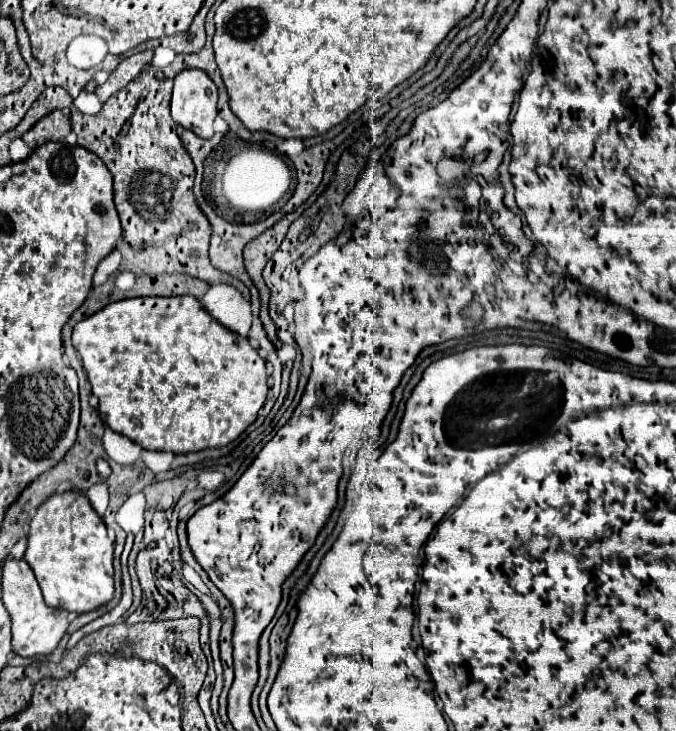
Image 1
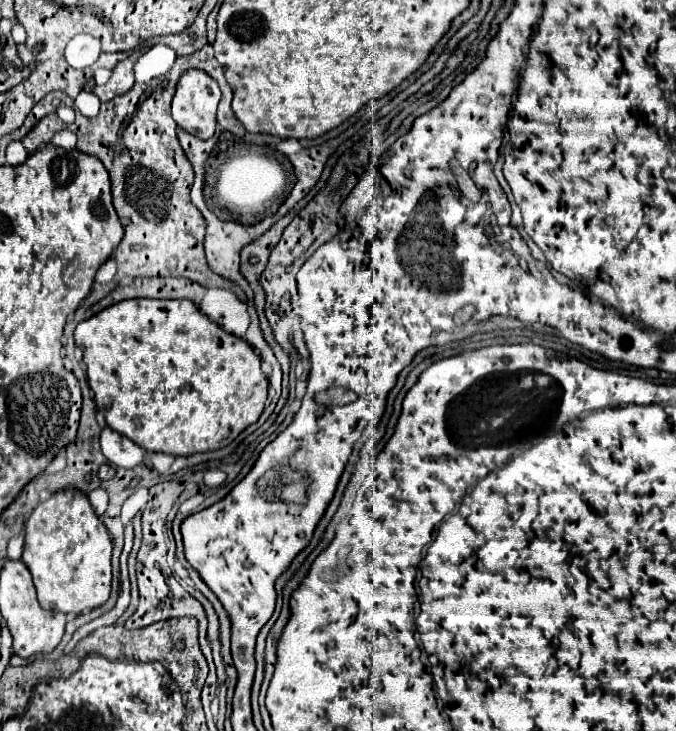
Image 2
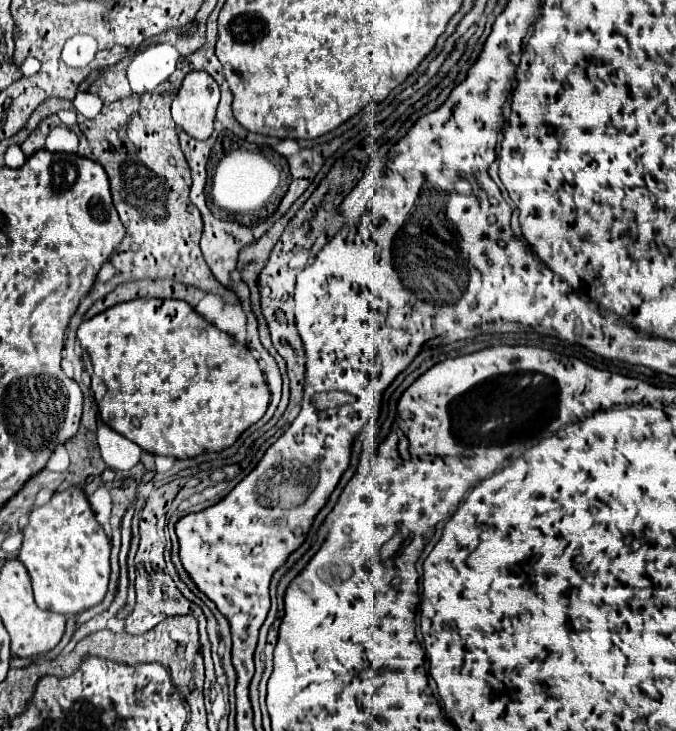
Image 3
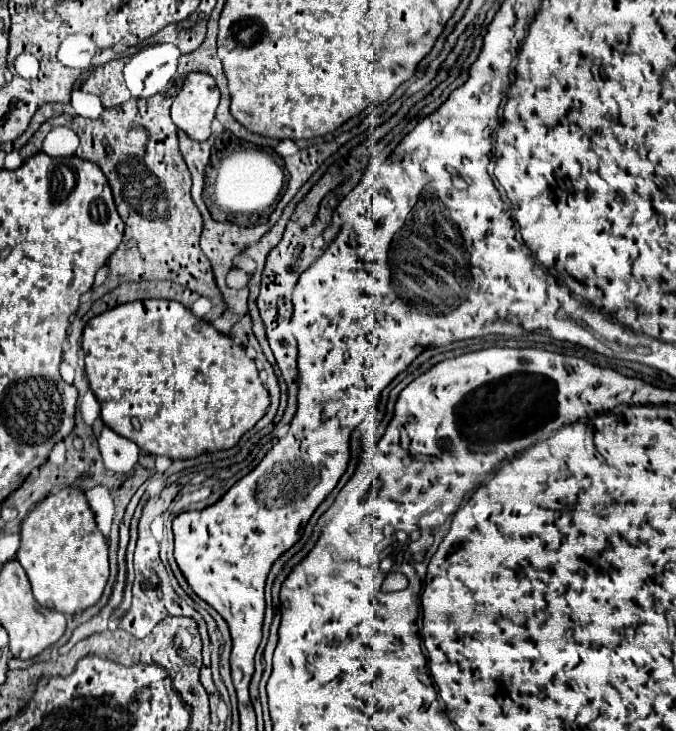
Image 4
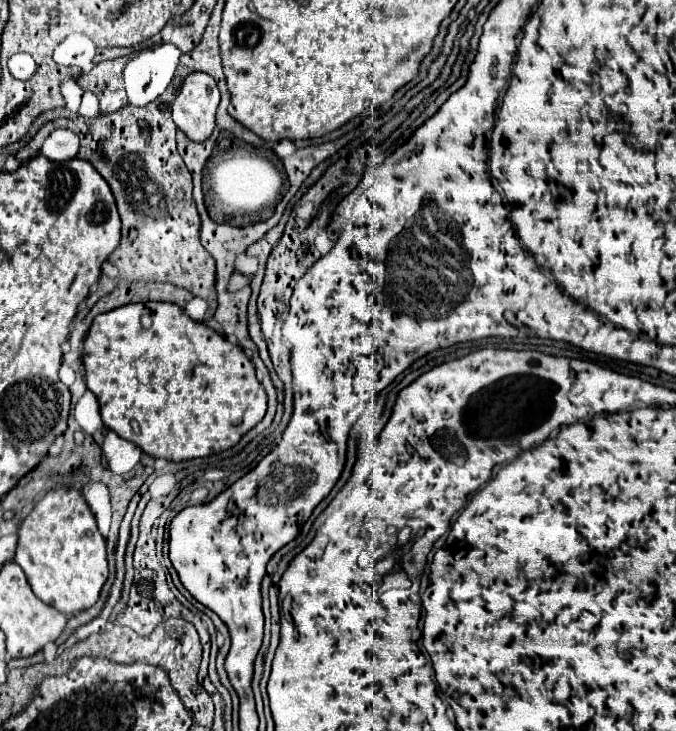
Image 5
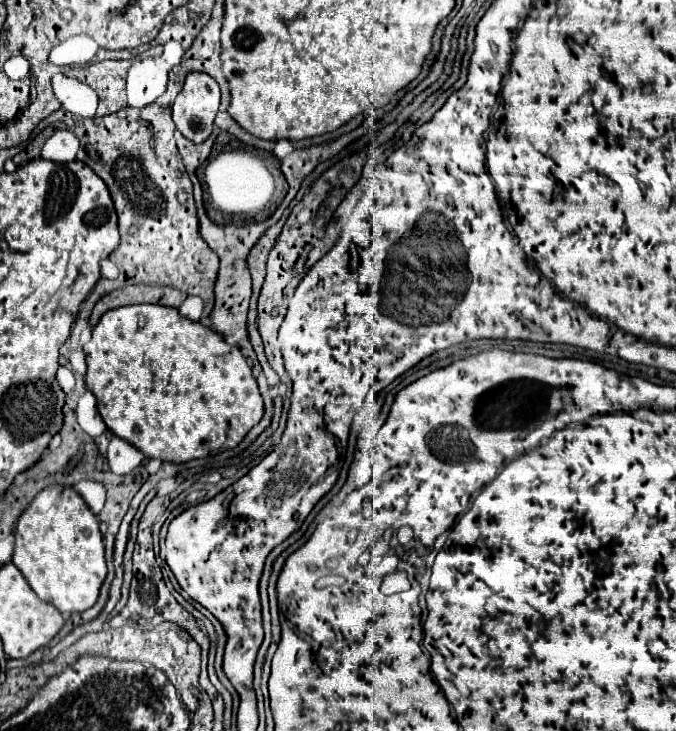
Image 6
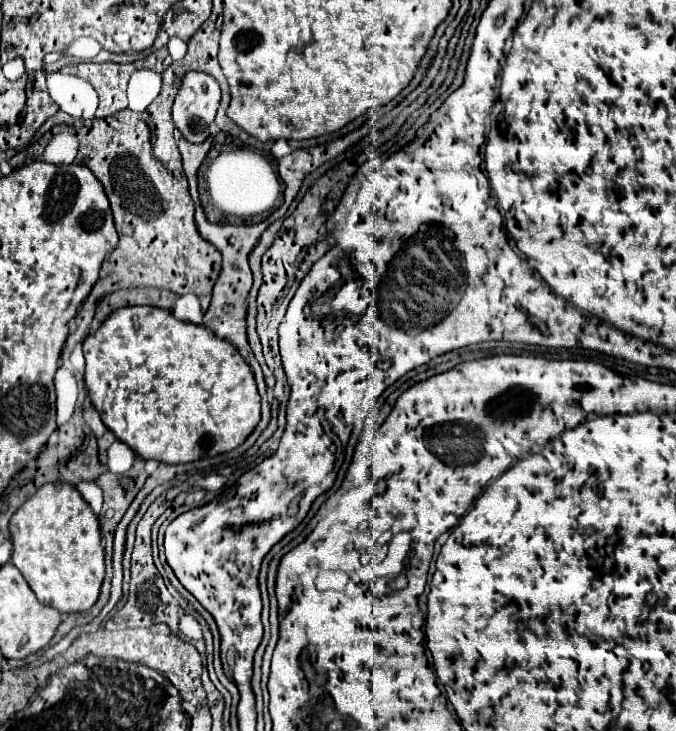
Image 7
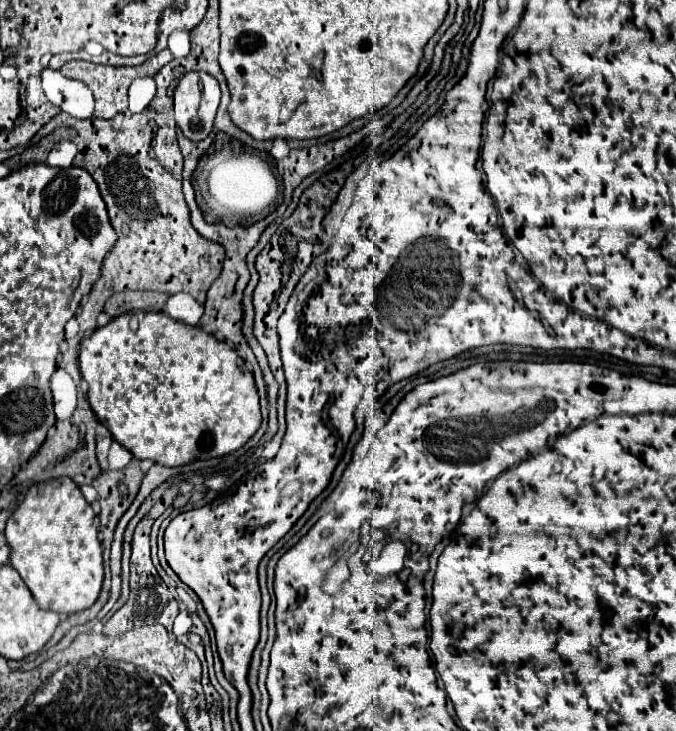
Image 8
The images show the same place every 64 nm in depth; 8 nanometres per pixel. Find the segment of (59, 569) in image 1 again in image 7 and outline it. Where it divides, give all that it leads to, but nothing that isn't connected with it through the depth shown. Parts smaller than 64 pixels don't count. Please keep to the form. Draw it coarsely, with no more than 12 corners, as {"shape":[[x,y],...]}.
{"shape":[[72,484],[12,516],[12,564],[42,604],[94,606],[98,516]]}

